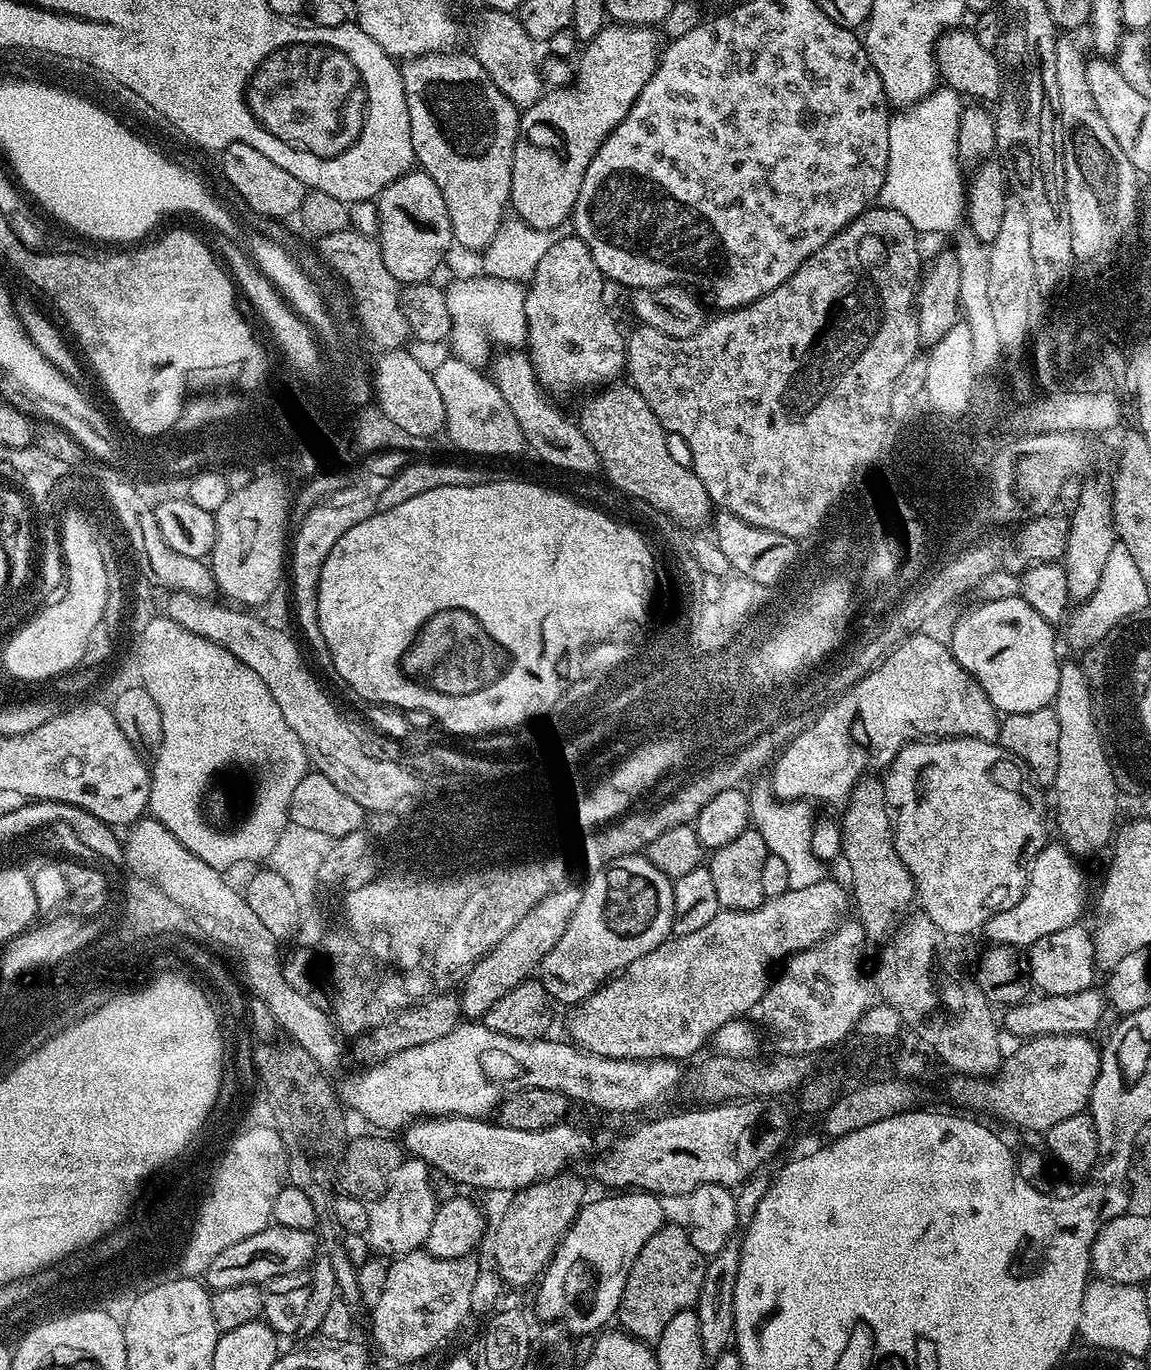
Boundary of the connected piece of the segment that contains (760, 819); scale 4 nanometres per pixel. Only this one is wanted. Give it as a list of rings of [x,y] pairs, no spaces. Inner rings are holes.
[[[767,779],[760,780],[750,788],[748,802],[752,811],[750,824],[762,836],[771,855],[782,858],[786,870],[790,873],[790,888],[803,890],[805,886],[814,886],[814,882],[826,879],[825,861],[812,853],[812,829],[814,827],[813,805],[808,802],[789,802],[779,800]]]

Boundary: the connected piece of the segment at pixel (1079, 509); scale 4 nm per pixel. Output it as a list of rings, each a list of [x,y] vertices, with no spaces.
[[[1087,480],[1083,481],[1085,484],[1080,492],[1080,501],[1072,512],[1072,529],[1067,529],[1062,557],[1064,591],[1072,602],[1085,602],[1091,598],[1098,588],[1099,579],[1102,578],[1110,550],[1118,541],[1109,481]]]

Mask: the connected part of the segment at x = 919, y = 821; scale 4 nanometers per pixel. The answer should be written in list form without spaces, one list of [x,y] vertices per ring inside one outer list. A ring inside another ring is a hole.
[[[969,736],[917,739],[892,759],[882,783],[892,813],[898,858],[910,870],[919,907],[945,936],[979,933],[989,916],[1010,910],[1022,898],[1028,885],[1028,865],[1050,836],[1044,821],[1044,800],[1032,785],[1033,777],[999,743]]]

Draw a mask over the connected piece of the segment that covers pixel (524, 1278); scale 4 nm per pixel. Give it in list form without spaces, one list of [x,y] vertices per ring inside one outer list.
[[[565,1170],[558,1176],[551,1176],[549,1180],[540,1180],[520,1189],[511,1197],[508,1209],[500,1216],[500,1225],[496,1228],[496,1264],[495,1271],[499,1272],[509,1289],[524,1288],[527,1284],[535,1285],[544,1274],[544,1269],[556,1254],[564,1235],[568,1233],[576,1216],[586,1203],[584,1184],[576,1176],[571,1176],[571,1171]]]

